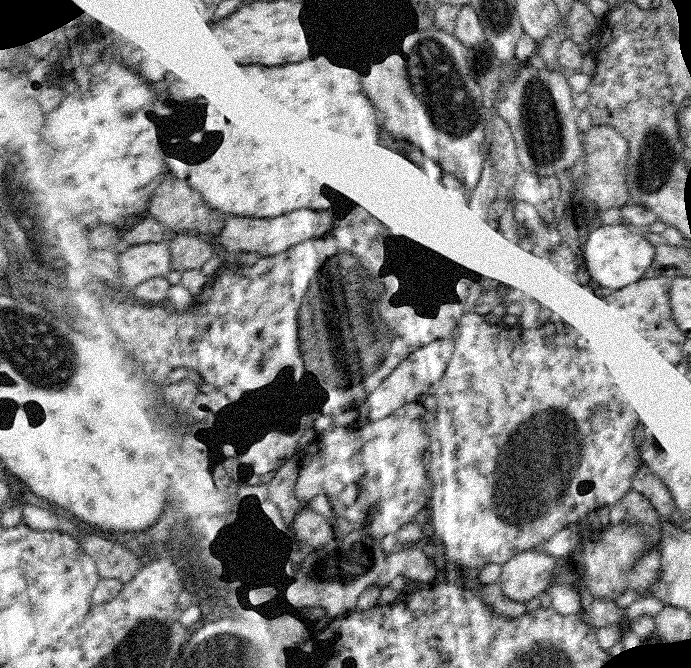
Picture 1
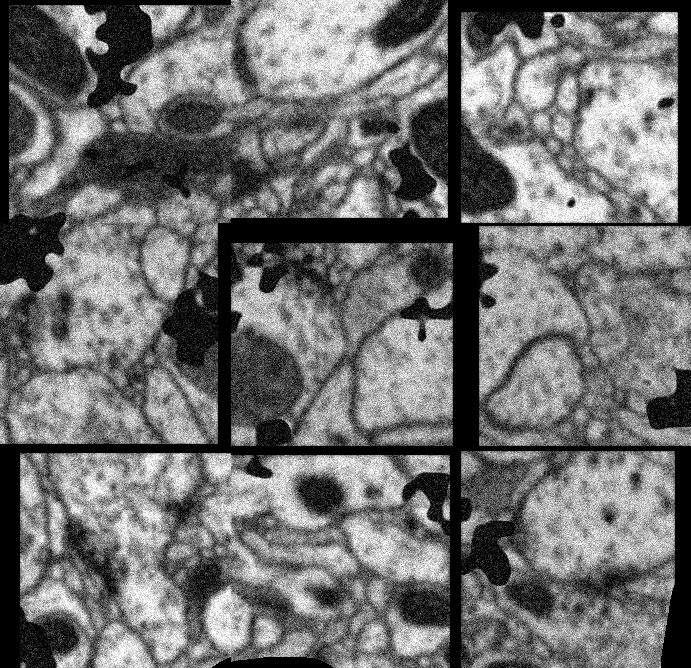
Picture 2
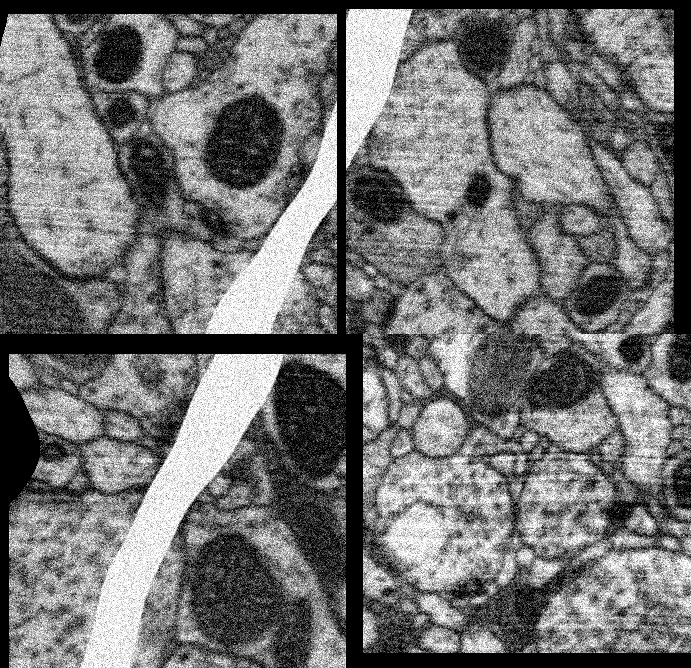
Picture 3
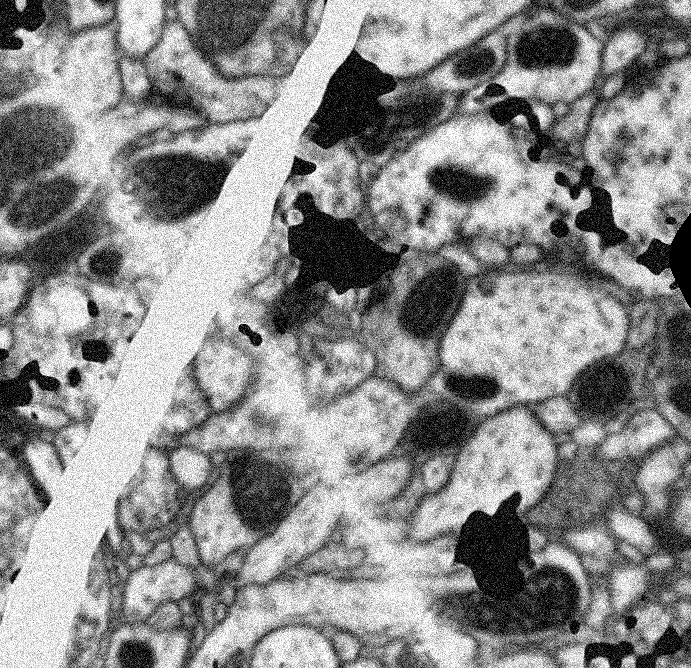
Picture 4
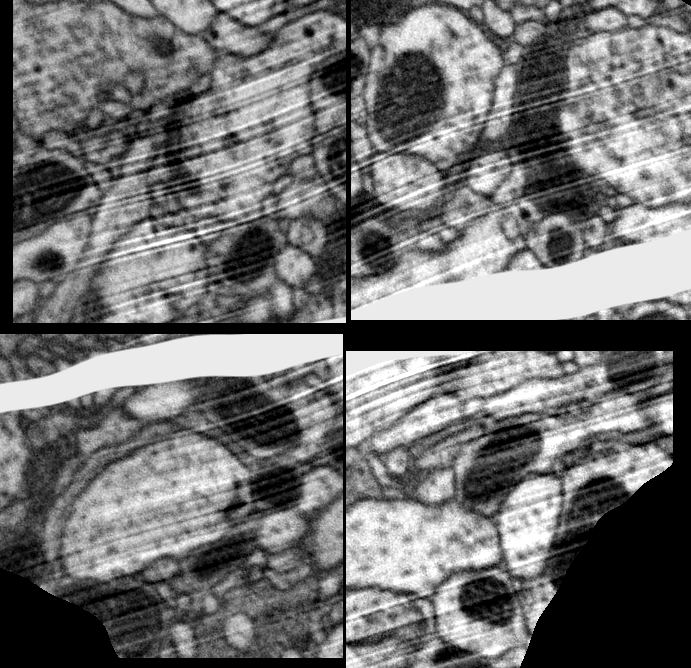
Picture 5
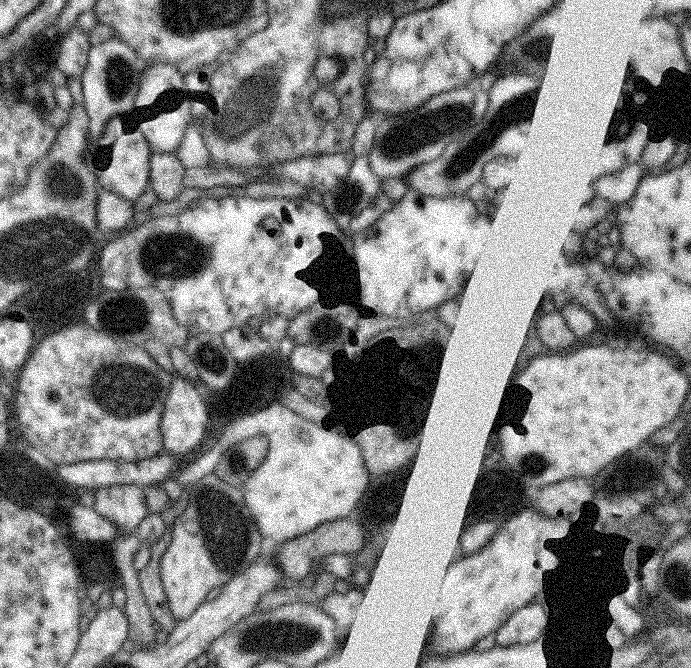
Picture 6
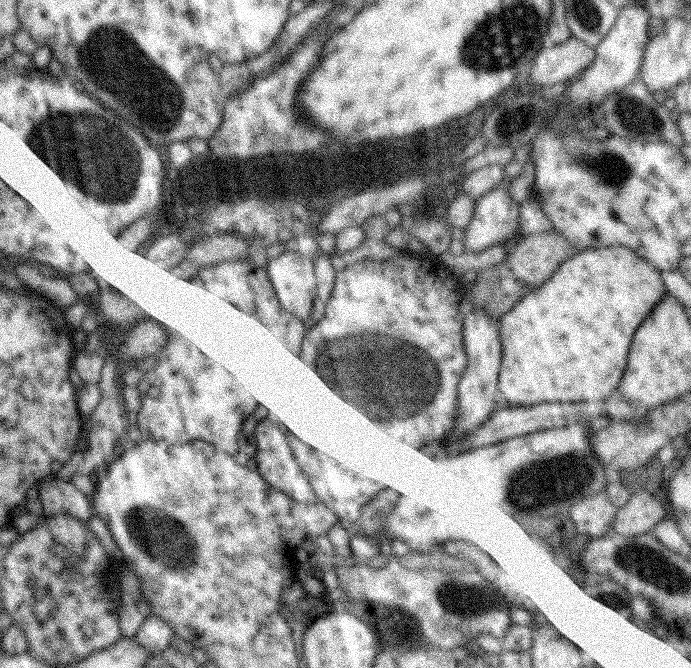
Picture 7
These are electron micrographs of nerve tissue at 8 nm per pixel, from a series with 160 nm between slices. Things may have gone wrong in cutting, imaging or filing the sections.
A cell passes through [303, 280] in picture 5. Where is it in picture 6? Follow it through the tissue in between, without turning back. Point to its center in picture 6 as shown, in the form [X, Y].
[306, 360]

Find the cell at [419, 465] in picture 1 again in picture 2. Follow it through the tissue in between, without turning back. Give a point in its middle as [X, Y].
[91, 307]

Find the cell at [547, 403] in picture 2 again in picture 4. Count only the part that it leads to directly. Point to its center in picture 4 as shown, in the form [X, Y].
[506, 465]

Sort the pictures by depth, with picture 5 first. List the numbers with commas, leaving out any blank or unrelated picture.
5, 6, 4, 3, 2, 7, 1

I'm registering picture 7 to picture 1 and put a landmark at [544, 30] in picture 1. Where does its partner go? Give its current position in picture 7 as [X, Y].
[558, 648]

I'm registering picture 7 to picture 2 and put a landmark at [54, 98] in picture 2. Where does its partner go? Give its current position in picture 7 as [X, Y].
[149, 130]

